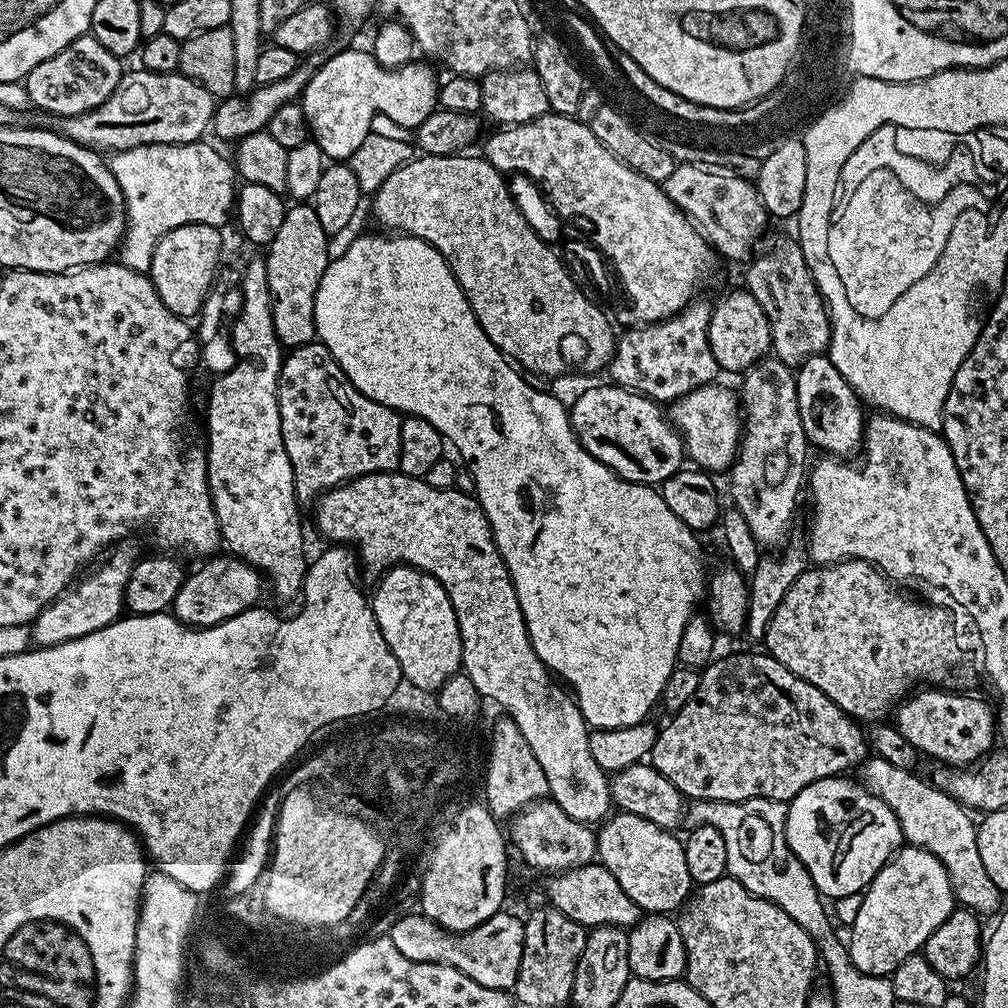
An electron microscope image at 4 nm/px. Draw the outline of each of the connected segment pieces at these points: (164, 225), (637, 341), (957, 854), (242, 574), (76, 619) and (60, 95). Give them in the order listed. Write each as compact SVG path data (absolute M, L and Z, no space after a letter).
M204 143L147 144L111 157L111 170L128 208L128 225L118 249L119 263L135 272L151 273L154 250L161 236L187 224L223 229L230 220L238 191L233 161Z
M703 296L692 300L679 314L662 323L636 326L619 335L615 354L608 367L609 376L617 385L666 404L694 389L713 383L720 374L717 359L709 344L712 317L710 300Z
M873 755L865 760L859 765L859 772L859 779L894 810L905 841L913 848L924 848L934 854L934 858L946 866L957 905L975 914L1001 911L1002 894L998 886L990 882L986 866L982 866L982 854L978 854L976 845L977 825L968 817L971 816L969 809L929 784L923 775L915 776L915 771L894 766L881 756Z
M216 554L201 564L204 564L201 568L196 568L193 572L191 569L185 575L182 590L178 590L170 609L171 615L189 628L209 628L221 624L261 603L262 577L244 560L231 554Z
M121 542L115 545L99 561L101 564L89 576L81 575L58 599L41 610L30 625L31 643L45 648L62 642L70 642L74 638L94 634L94 630L102 630L120 619L125 611L126 581L130 578L130 570L134 570L137 559L138 551L136 552L132 542Z
M85 34L74 38L70 46L62 46L54 58L46 58L46 62L38 62L34 70L24 77L22 83L28 92L31 107L41 108L49 112L53 118L61 116L77 116L83 112L94 110L114 94L122 75L121 57L110 54L98 38Z

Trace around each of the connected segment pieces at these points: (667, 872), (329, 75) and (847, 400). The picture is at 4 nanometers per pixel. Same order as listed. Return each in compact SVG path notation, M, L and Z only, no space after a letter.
M617 811L597 831L597 859L604 868L610 870L615 880L641 911L646 914L670 914L677 911L688 899L694 885L690 870L686 865L686 854L683 841L673 831L660 828L637 815Z
M344 50L330 57L316 72L309 75L308 84L304 87L298 103L304 107L306 122L311 139L324 152L325 157L334 162L346 162L360 143L368 135L371 120L376 113L386 115L398 126L415 130L418 125L430 116L439 105L439 81L431 65L422 64L420 60L398 68L383 68L367 50Z
M826 354L811 356L797 368L795 378L800 418L809 443L836 458L857 455L863 447L866 418L855 389L845 382L832 360Z

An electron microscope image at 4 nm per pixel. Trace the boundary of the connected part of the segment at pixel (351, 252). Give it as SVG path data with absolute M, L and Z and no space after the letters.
M384 235L388 236L360 236L349 242L348 249L337 260L336 257L329 259L318 286L318 294L314 298L314 322L319 343L328 347L348 381L359 392L366 394L366 398L401 414L426 418L426 422L437 428L451 447L452 444L456 447L455 455L461 461L465 460L463 463L473 476L474 495L480 501L488 525L492 527L492 537L508 568L508 577L514 582L518 606L522 606L522 618L526 622L534 654L538 654L549 673L557 677L560 675L576 691L575 703L580 705L580 712L589 729L625 728L645 723L649 719L648 711L655 704L657 707L658 701L663 697L664 687L672 676L672 670L677 667L678 642L682 642L682 630L694 615L695 608L692 607L704 584L704 560L700 557L701 537L670 511L670 506L666 506L655 487L631 484L629 480L614 475L580 445L568 417L569 409L543 387L531 388L508 357L498 351L494 342L490 342L462 286L458 286L446 258L442 258L442 254L434 250L434 246L417 236Z

